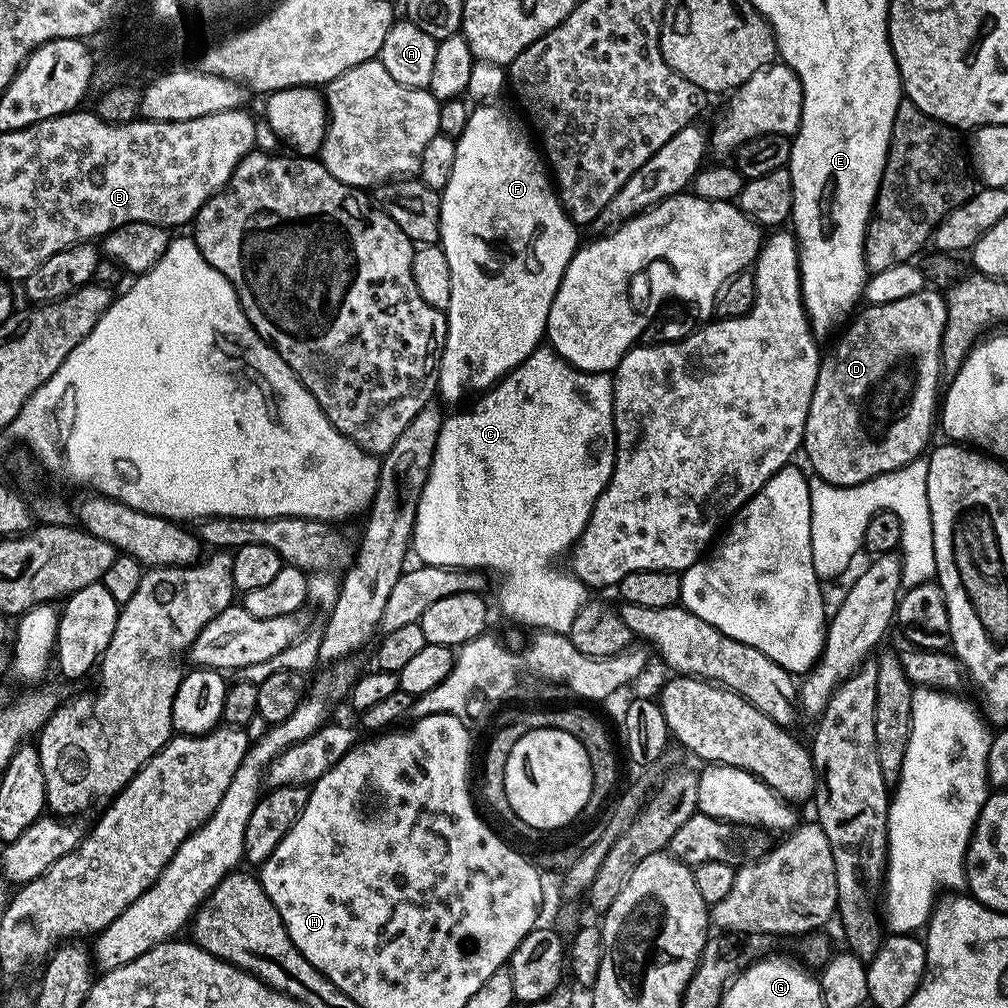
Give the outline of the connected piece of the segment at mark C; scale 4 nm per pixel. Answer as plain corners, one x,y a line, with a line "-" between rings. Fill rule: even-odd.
541,346
530,354
530,358
522,361
513,372
507,372
481,396
484,397
469,412
456,412
452,417
448,416
440,427
432,465
416,507
416,525
412,531
411,551
414,556
417,556
420,564
447,568
475,568
487,570
489,573
501,572
510,583
516,584
516,608
509,610
510,619
517,620
520,624
529,624
532,630
567,634
574,626
574,618
578,618
578,610
582,610
582,606
589,603
590,592
579,582
568,584
569,573
565,569
564,573
556,565
556,559
563,552
565,555
576,543
576,539
582,534
590,518
596,500
603,494
604,487
608,485
608,480
612,476
612,467
616,461
616,431
612,417
612,376
602,372
580,372
574,366
564,363
564,359
557,352
547,346

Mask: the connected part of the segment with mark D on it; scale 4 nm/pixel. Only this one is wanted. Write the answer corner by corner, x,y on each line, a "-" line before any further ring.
925,286
920,292
910,294
909,297
899,298
894,302
885,304
869,303
866,310
857,311
854,319
843,329
844,337
832,348
832,353
825,355
820,361
818,378
814,386
814,394
810,398
810,410
804,427
804,443
802,445
802,456
808,459
810,467
816,471
815,475
839,488
846,486
858,486
878,474
886,474
906,466
912,460
919,460
925,455
929,447
928,439
932,436
932,424
938,420
938,397
942,392
942,361
940,351
942,350
942,334
946,330
946,314
948,313
947,299
939,291

